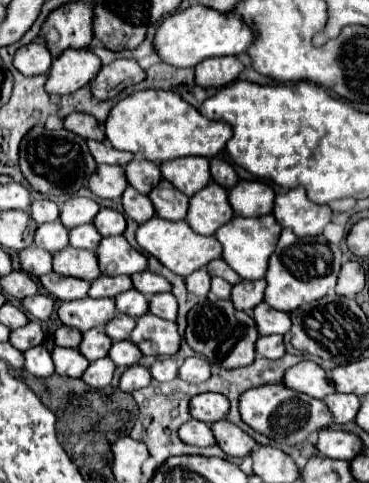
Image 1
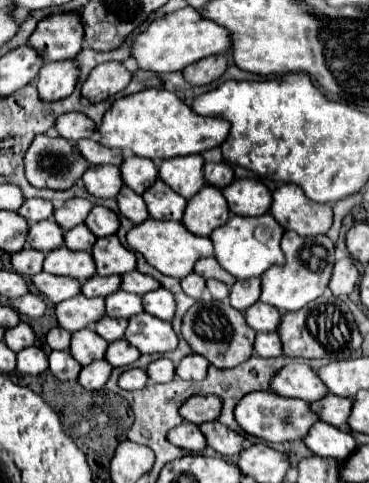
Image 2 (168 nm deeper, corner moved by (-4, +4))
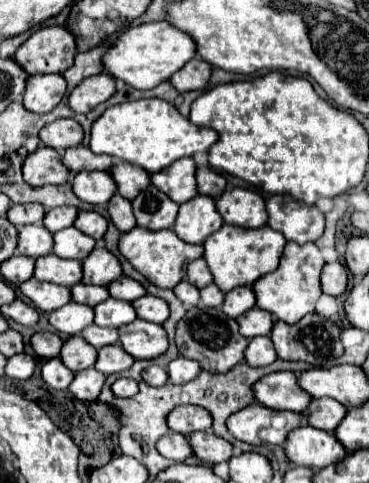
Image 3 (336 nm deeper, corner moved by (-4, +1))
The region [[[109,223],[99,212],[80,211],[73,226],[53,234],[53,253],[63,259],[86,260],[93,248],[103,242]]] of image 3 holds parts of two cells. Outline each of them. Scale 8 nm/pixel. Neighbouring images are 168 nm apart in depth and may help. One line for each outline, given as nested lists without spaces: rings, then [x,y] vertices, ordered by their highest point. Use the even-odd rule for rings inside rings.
[[[80,211],[80,214],[77,215],[77,219],[73,223],[73,226],[87,234],[90,238],[98,242],[103,242],[103,236],[107,232],[107,226],[109,226],[109,221],[105,216],[99,214],[99,212],[89,211]]]
[[[70,226],[53,234],[53,253],[63,259],[86,260],[93,248],[100,242]]]

